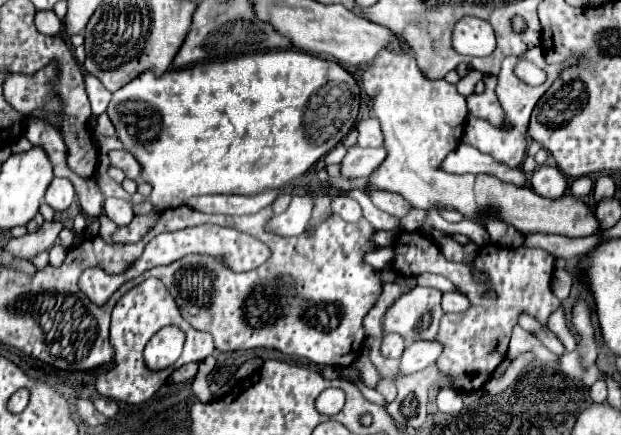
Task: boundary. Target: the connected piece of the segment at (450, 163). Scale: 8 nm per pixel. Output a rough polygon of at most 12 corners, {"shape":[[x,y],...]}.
{"shape":[[468,143],[444,159],[448,173],[486,173],[500,181],[526,185],[516,167],[494,161]]}

